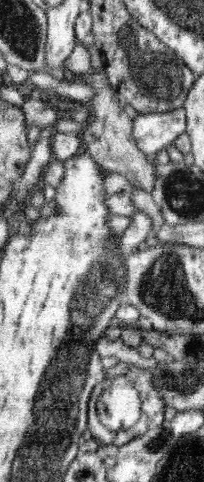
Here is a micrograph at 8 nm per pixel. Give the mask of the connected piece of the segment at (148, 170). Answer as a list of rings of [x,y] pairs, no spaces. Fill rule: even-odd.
[[[103,68],[99,74],[90,74],[91,72],[90,69],[86,78],[86,82],[94,91],[94,96],[87,104],[91,121],[80,133],[86,150],[109,173],[118,172],[125,176],[126,182],[151,193],[155,188],[155,164],[150,163],[147,155],[137,147],[137,141],[131,133],[133,120],[129,118],[124,105],[120,104],[115,90],[110,86],[106,68]]]

